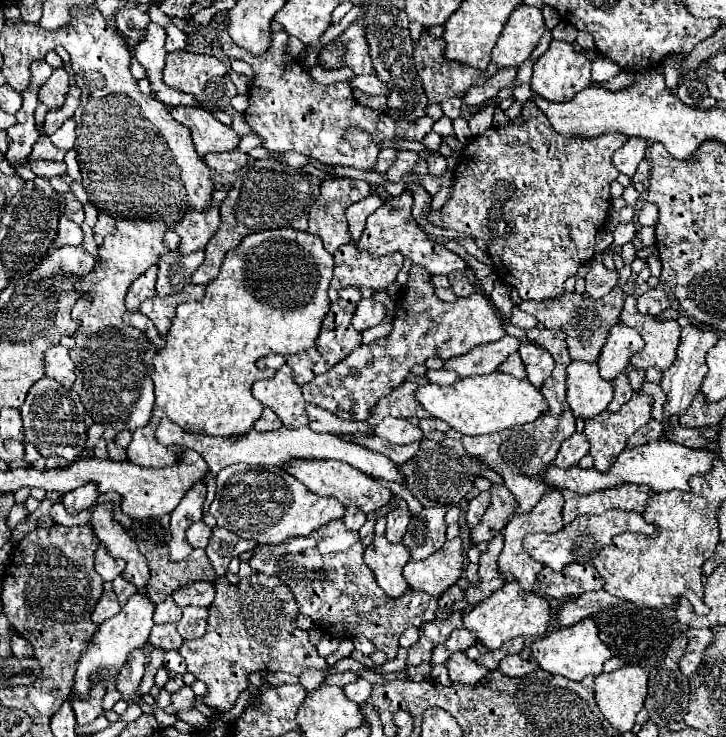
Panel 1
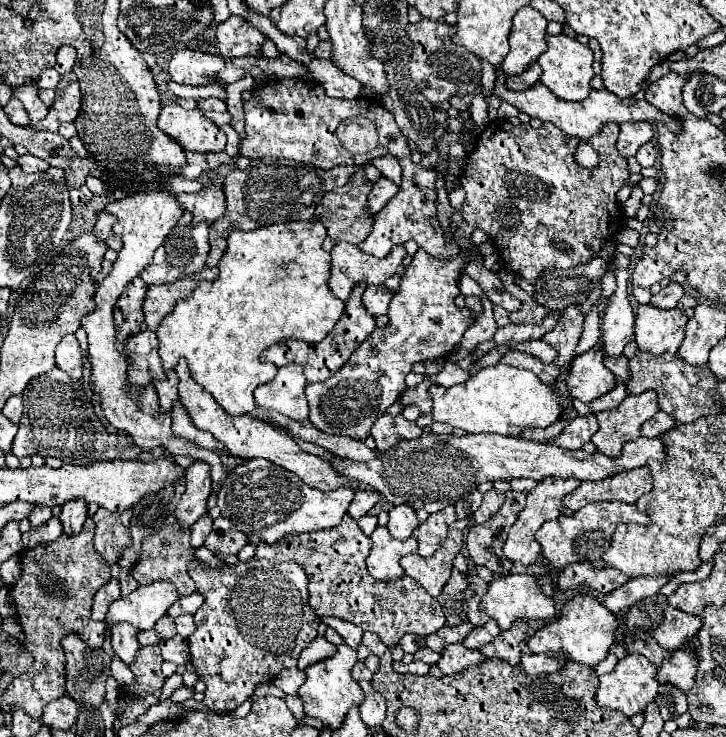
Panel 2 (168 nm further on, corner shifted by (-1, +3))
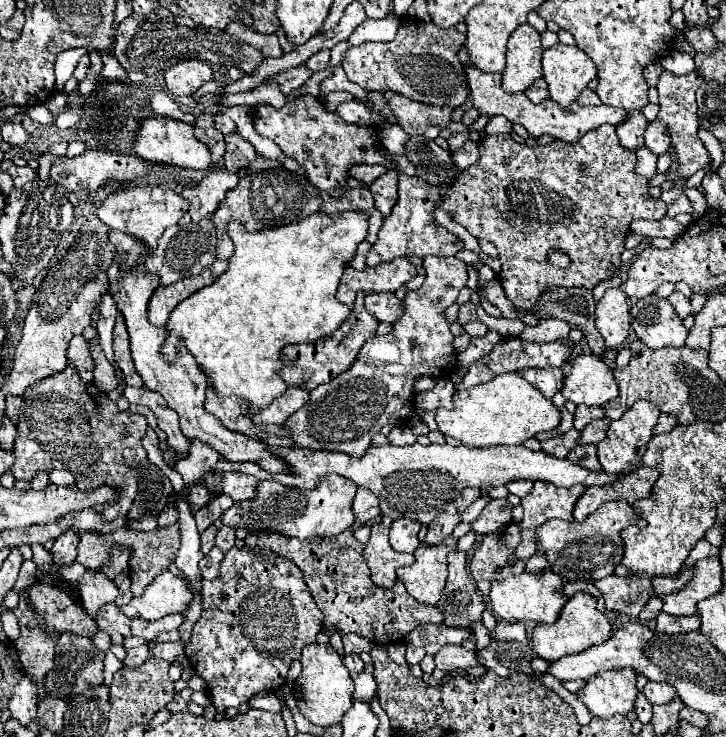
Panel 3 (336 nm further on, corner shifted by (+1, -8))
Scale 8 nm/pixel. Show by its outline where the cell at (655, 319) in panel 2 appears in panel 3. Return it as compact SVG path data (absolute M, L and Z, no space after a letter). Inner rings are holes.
M653 294L641 298L631 308L631 320L637 338L651 350L667 346L681 348L689 332L673 312L671 304L665 298L655 298Z

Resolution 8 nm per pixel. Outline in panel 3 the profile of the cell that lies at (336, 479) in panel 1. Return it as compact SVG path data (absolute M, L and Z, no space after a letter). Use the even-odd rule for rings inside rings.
M109 232L109 240L111 244L117 248L117 258L113 260L113 264L107 270L109 276L109 286L111 286L111 294L117 302L117 308L121 310L121 314L125 316L125 324L129 330L129 338L131 338L131 354L133 354L133 362L135 368L139 372L139 376L143 378L143 384L153 390L159 392L161 396L165 396L169 408L173 408L179 414L179 424L181 424L181 432L191 438L191 440L201 440L207 446L215 448L227 462L255 462L261 468L265 468L265 472L273 472L273 474L289 474L289 464L285 460L281 460L277 454L273 454L269 450L267 444L247 438L239 432L231 432L227 430L213 414L209 414L203 408L205 402L205 390L207 390L207 380L205 374L201 372L201 368L197 366L197 362L193 360L193 356L189 356L187 352L181 352L181 356L177 356L177 360L173 364L165 364L161 360L159 348L165 340L165 328L157 328L151 326L147 320L147 302L153 294L153 290L157 288L157 280L155 276L149 276L143 268L143 264L139 264L137 268L133 268L133 272L129 272L129 276L121 276L121 268L135 264L141 256L145 256L145 248L141 248L141 244L137 244L137 240L131 240L131 236L125 236L123 232Z

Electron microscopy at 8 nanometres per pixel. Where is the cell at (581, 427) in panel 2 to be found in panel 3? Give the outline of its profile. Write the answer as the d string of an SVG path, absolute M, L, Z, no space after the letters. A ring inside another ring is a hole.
M609 418L589 422L589 424L585 426L585 430L581 430L581 436L579 436L577 444L579 444L579 446L585 446L585 444L599 444L601 440L605 440L607 428L609 428Z

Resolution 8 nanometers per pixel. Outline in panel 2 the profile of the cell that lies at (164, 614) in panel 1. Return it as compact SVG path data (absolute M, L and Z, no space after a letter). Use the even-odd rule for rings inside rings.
M163 617L163 619L159 619L157 623L155 623L155 627L153 627L163 639L171 639L171 637L175 637L177 635L177 631L175 631L175 623L173 623L173 619L171 617Z

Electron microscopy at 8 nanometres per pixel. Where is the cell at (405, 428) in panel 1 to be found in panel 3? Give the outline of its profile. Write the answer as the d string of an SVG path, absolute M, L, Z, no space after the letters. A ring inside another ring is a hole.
M395 426L389 436L387 436L389 444L393 446L411 446L417 442L417 436L411 432L409 426Z

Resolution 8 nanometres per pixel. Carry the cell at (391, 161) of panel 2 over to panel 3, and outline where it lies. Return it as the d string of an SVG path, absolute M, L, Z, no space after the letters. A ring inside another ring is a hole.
M357 164L357 166L353 168L353 174L351 174L351 176L355 176L357 180L363 180L365 184L371 184L371 182L375 182L379 176L383 176L385 170L387 170L387 168L381 166L381 164Z

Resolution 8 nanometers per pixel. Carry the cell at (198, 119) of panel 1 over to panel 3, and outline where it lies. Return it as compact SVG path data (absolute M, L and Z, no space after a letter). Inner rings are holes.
M153 116L143 120L141 130L137 132L135 154L151 162L171 162L191 170L207 170L213 164L211 150L195 138L195 126L173 118L163 118L163 116Z

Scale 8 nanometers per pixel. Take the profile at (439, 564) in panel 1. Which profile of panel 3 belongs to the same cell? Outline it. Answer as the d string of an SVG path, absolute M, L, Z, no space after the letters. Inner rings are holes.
M447 536L439 546L419 544L415 562L397 570L397 578L405 584L417 602L429 606L435 606L439 602L447 580L447 554L453 552L455 546L455 536Z

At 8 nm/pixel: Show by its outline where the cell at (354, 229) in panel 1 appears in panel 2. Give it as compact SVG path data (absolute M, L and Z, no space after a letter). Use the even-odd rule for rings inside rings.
M379 177L379 181L373 185L371 193L369 193L369 213L377 213L383 209L383 205L395 197L395 193L399 191L399 185L395 185L391 179L387 177Z

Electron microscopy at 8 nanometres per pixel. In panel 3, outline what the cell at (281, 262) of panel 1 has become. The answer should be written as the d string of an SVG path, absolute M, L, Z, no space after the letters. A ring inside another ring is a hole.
M345 212L341 216L313 214L305 220L267 228L255 234L249 234L245 232L245 228L241 228L241 224L231 222L227 226L227 234L235 246L235 252L229 258L227 272L221 274L221 278L217 278L213 284L201 288L199 292L177 304L165 324L167 338L161 346L161 356L171 364L179 354L177 344L181 342L205 370L207 382L213 392L219 398L237 396L245 400L245 416L253 416L287 390L285 382L275 376L283 364L281 348L287 344L305 344L331 336L349 316L351 310L345 304L337 302L335 290L339 286L347 260L353 256L357 244L367 234L367 216L361 212Z

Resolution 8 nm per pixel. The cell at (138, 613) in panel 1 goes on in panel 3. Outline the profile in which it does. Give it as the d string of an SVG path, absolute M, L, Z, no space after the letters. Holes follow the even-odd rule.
M165 570L153 584L149 584L139 598L133 598L121 612L129 618L143 618L147 622L155 622L167 614L183 612L191 602L193 594L189 592L187 584Z

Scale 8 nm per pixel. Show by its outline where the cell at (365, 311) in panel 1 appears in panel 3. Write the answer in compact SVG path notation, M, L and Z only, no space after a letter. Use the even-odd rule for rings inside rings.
M367 294L365 308L379 320L379 322L395 322L403 312L401 300L395 294Z

